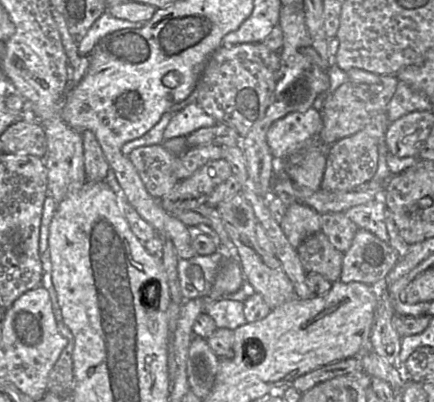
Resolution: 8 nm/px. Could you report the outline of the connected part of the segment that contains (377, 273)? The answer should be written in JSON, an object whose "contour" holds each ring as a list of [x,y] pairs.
{"contour":[[[358,228],[350,247],[343,254],[338,280],[378,286],[397,261],[398,253],[388,243]]]}

